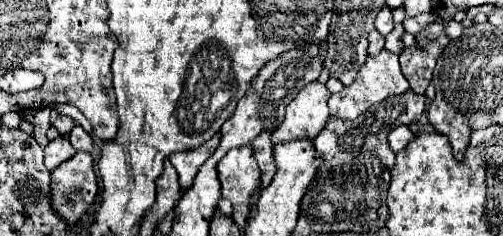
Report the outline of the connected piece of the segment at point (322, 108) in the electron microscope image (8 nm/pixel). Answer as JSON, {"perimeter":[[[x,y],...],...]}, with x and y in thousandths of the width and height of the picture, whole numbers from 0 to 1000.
{"perimeter":[[[624,339],[600,373],[569,458],[569,500],[557,542],[541,559],[541,610],[588,585],[628,585],[656,500],[652,415],[656,381],[636,339]]]}

